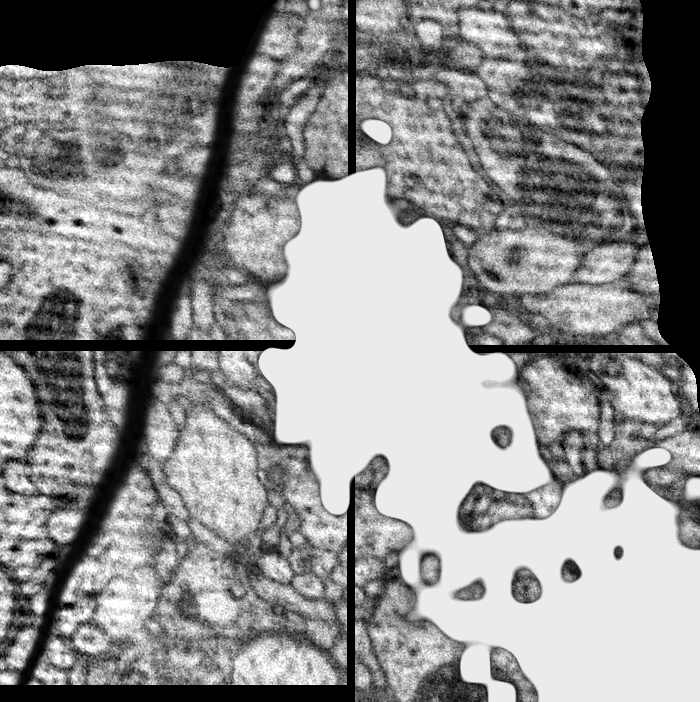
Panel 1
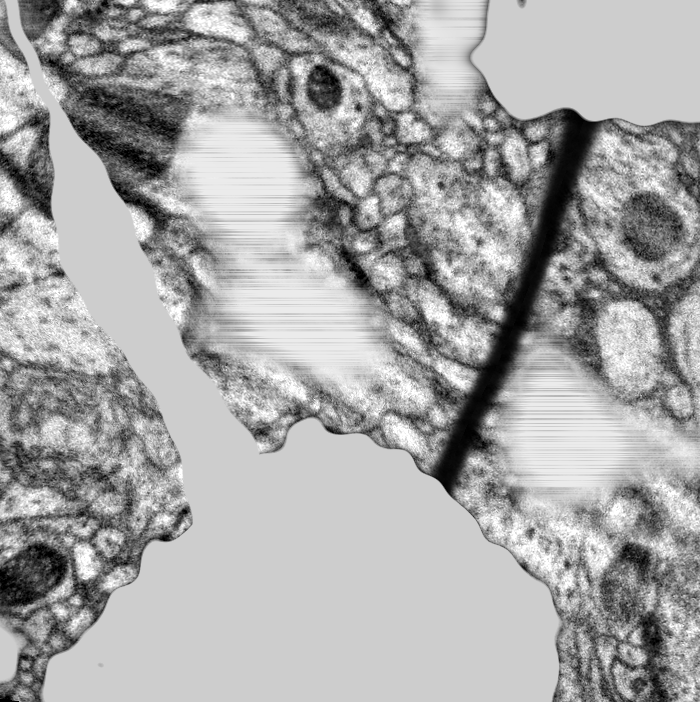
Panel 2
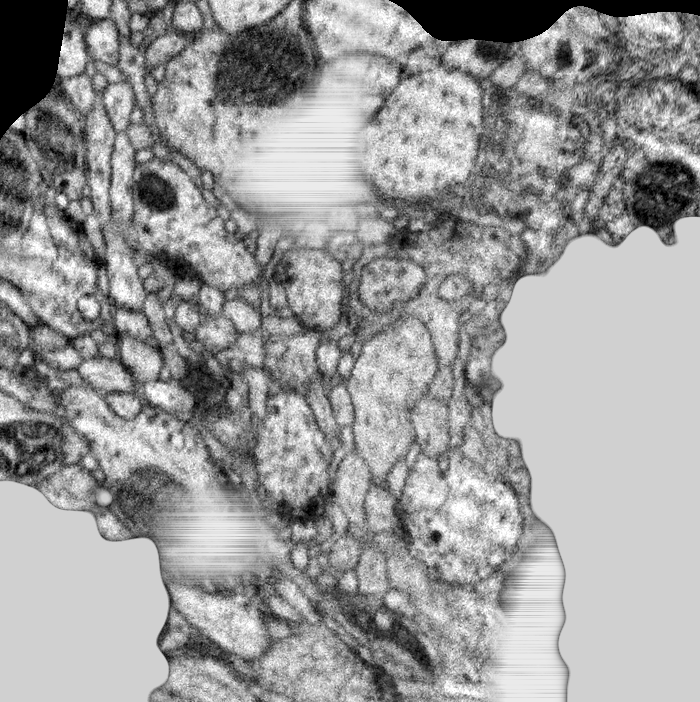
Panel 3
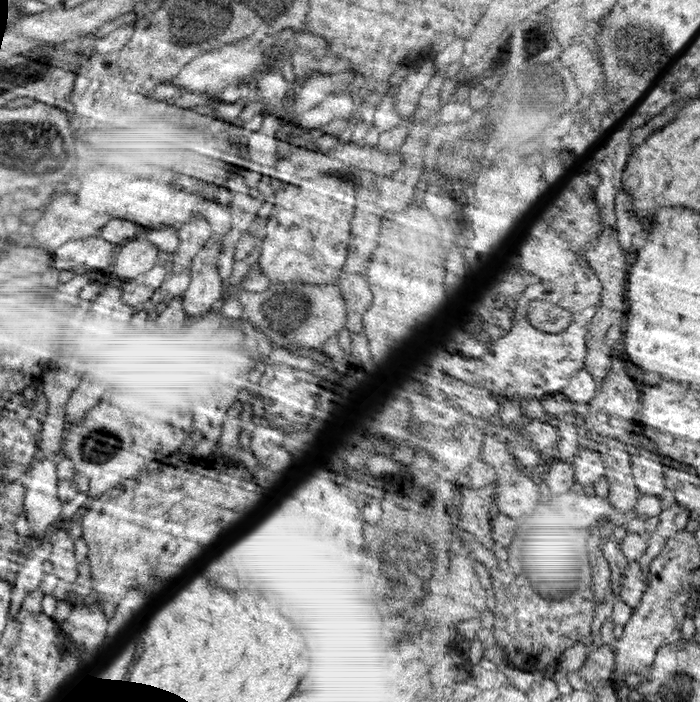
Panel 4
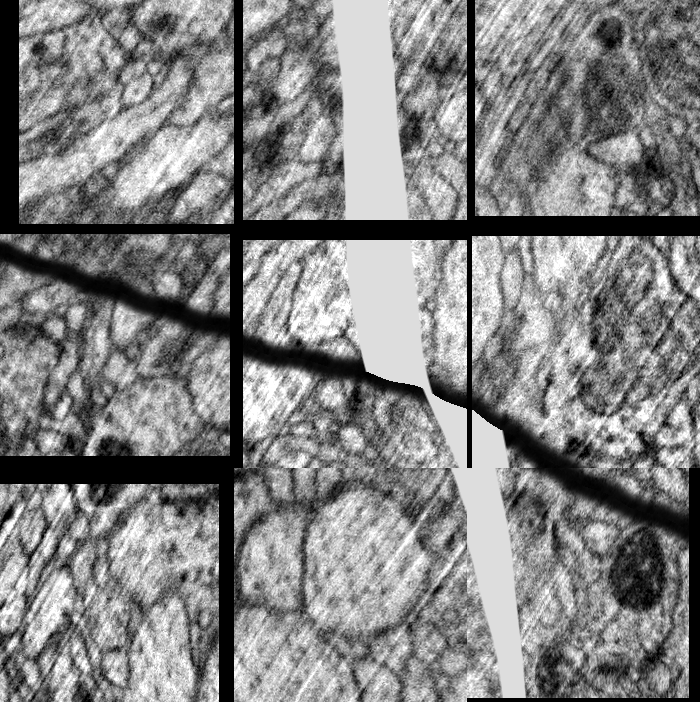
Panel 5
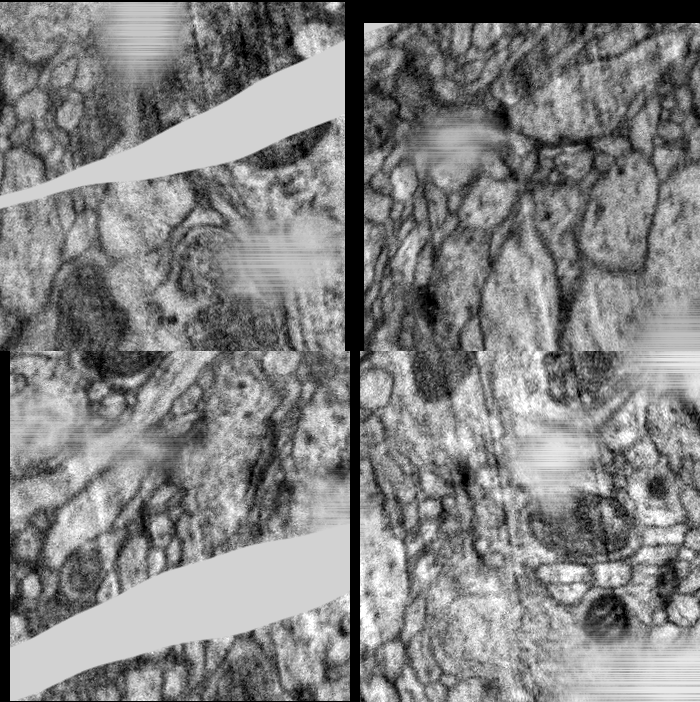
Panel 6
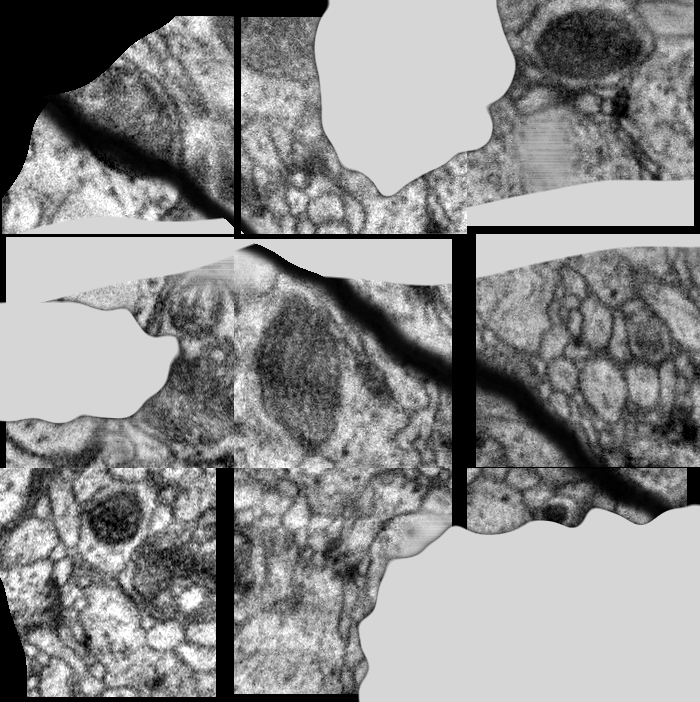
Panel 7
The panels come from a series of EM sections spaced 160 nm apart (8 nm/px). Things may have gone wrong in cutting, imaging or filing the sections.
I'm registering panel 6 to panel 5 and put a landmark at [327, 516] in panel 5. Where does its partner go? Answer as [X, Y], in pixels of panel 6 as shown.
[672, 207]

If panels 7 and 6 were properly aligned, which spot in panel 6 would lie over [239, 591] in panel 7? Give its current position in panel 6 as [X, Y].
[532, 542]

